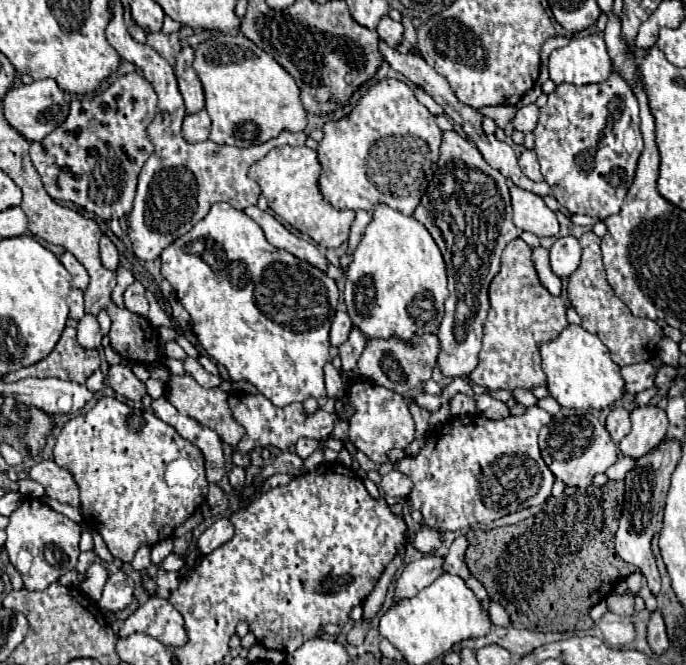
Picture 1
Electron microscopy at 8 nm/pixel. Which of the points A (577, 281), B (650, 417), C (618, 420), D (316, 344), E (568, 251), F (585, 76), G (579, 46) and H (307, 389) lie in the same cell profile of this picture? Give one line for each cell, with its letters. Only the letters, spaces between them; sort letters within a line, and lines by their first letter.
A
B
C
D H
E
F G

